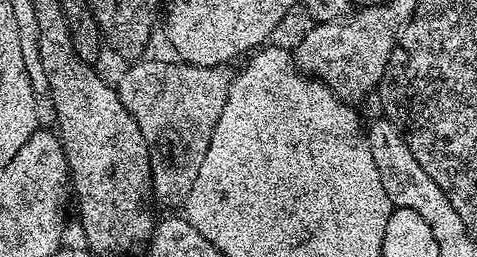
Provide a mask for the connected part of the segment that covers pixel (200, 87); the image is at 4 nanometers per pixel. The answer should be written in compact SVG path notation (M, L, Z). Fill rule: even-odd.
M146 59L128 66L132 67L120 77L117 90L125 109L129 109L137 125L141 125L141 133L151 151L151 190L154 198L159 198L167 207L178 208L186 199L189 189L193 189L193 181L197 181L197 172L201 169L201 161L205 161L205 149L209 149L217 117L221 117L221 109L225 109L233 75L223 65L206 67L182 61L166 63L163 59Z

